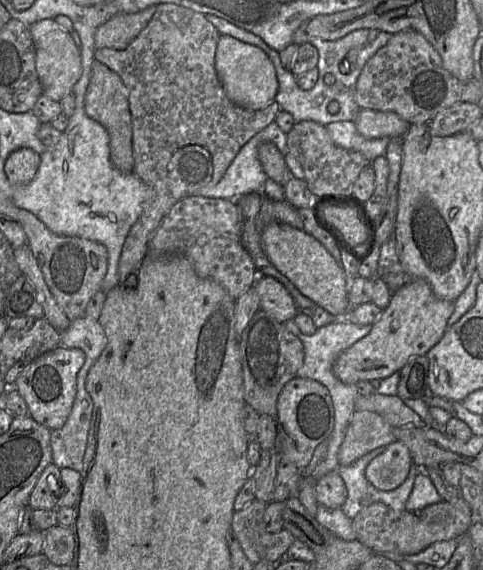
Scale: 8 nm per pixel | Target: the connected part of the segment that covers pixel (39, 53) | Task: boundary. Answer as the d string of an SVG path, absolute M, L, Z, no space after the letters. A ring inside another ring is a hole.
M54 19L35 22L29 29L35 46L35 65L42 86L42 95L60 102L72 91L81 76L80 49L71 34L62 29Z

